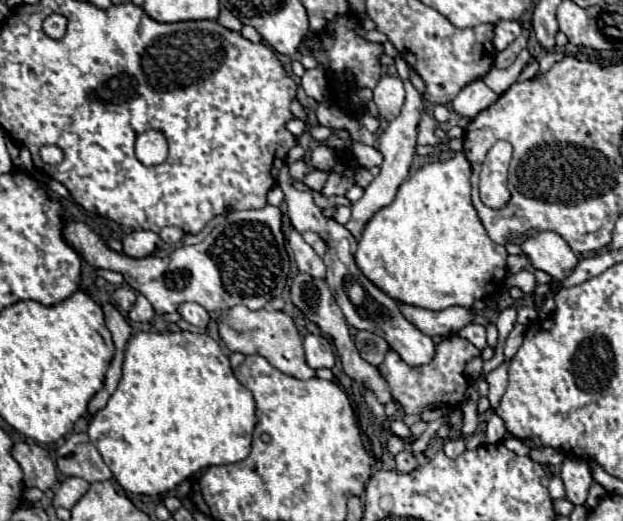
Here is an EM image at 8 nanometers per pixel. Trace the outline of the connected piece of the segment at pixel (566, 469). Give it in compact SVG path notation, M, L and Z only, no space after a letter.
M567 457L563 461L561 467L561 479L565 483L565 491L567 491L567 499L573 505L583 505L589 493L589 487L593 483L591 477L591 469L587 465L585 459L571 459Z

